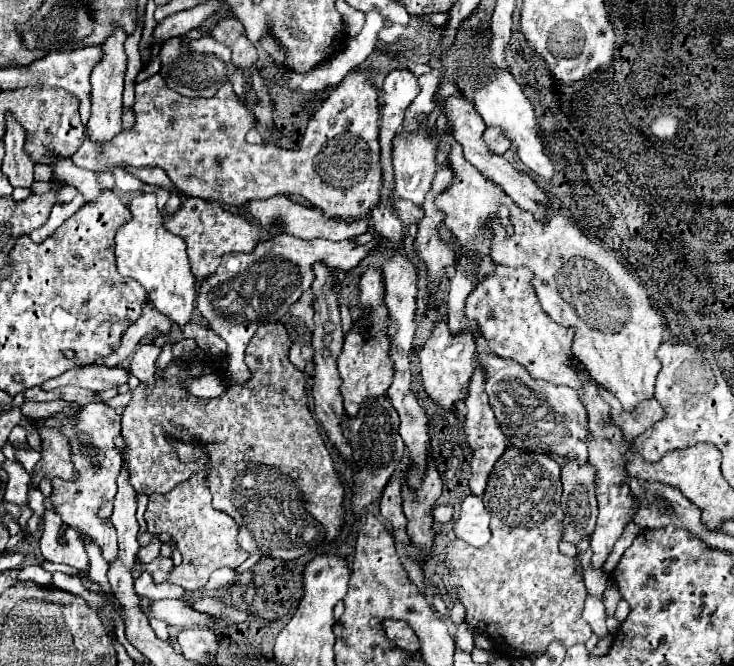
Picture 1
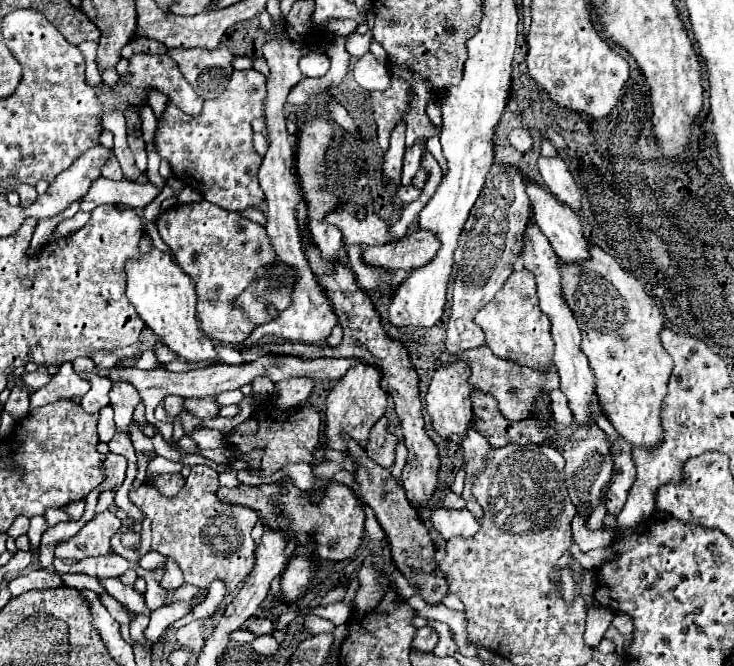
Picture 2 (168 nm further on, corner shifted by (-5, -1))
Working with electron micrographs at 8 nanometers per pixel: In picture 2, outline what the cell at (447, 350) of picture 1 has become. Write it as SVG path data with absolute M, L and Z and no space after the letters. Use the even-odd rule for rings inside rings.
M453 362L453 364L437 364L435 374L429 384L429 392L425 396L427 412L433 418L433 428L443 436L443 438L463 438L471 420L473 420L473 406L471 406L471 390L473 386L469 384L471 376L471 366L467 362Z

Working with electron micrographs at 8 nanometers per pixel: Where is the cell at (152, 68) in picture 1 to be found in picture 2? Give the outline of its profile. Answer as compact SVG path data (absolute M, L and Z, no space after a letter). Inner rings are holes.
M138 37L127 43L122 51L123 58L131 58L134 54L148 53L153 55L162 55L167 53L168 48L156 40L147 37Z

